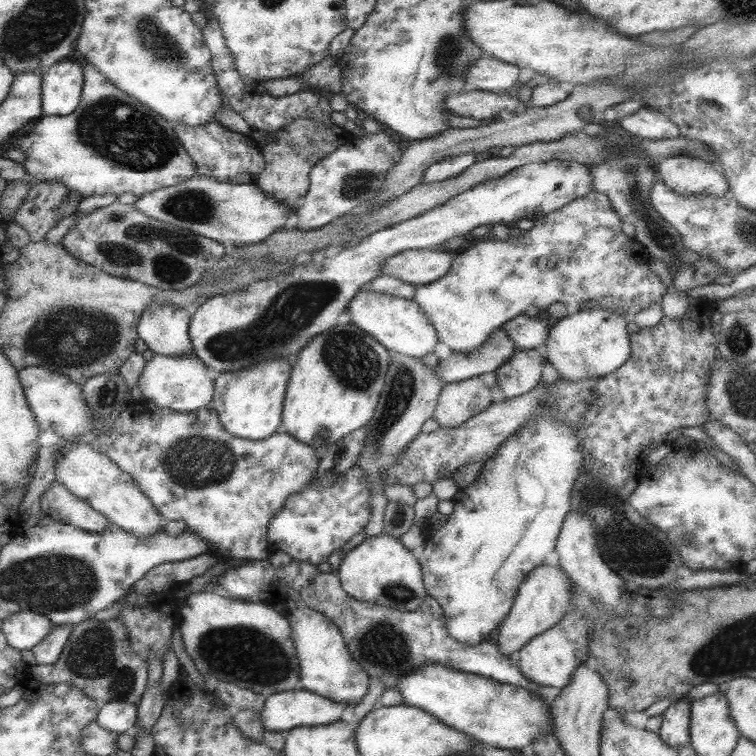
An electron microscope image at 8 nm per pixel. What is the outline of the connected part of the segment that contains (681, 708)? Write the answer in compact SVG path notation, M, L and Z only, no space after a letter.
M690 697L682 698L668 705L661 714L662 724L658 735L670 747L682 747L690 744Z

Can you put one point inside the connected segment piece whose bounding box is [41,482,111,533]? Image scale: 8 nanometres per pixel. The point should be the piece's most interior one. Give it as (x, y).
(58, 503)

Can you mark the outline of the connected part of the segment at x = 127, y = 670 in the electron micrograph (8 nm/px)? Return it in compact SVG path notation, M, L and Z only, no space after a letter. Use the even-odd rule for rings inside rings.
M91 618L73 628L74 632L58 660L50 665L37 664L29 668L29 673L38 682L46 684L73 684L96 701L97 709L111 702L137 705L148 684L148 663L130 647L126 626L121 620L98 621Z

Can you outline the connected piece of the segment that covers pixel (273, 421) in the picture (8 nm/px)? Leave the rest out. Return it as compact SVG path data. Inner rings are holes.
M286 358L264 360L238 372L226 372L214 379L210 408L217 412L220 424L232 436L246 440L264 440L279 430L284 397L292 364Z

